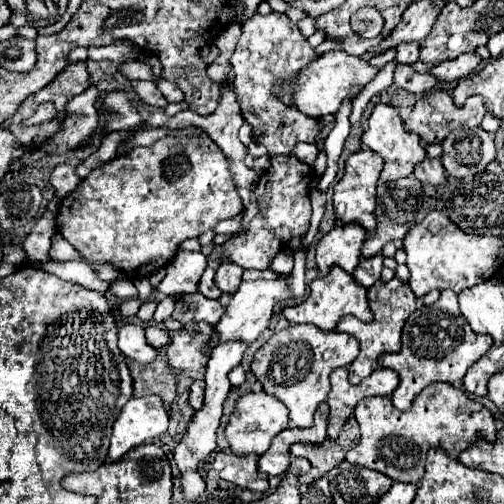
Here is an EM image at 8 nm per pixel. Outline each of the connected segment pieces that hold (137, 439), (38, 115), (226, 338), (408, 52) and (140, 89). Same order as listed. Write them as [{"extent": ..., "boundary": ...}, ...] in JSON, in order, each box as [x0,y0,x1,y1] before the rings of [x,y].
[{"extent":[110,396,168,460],"boundary":[[[160,396],[130,398],[114,422],[110,438],[110,460],[122,458],[128,450],[152,442],[156,436],[166,432],[168,414]]]},{"extent":[26,106,54,126],"boundary":[[[38,106],[38,110],[26,120],[26,126],[40,124],[40,122],[46,122],[50,118],[54,118],[54,106]]]},{"extent":[208,278,290,346],"boundary":[[[276,278],[276,280],[256,280],[256,282],[242,284],[238,288],[238,292],[232,296],[232,302],[228,304],[220,322],[214,326],[214,334],[208,342],[208,346],[218,346],[218,344],[224,344],[224,342],[230,342],[230,340],[238,340],[238,342],[244,342],[244,344],[254,342],[268,328],[270,318],[272,318],[272,308],[284,298],[290,298],[288,278],[284,278],[284,280],[280,280],[280,278]]]},{"extent":[394,44,418,64],"boundary":[[[402,44],[396,48],[396,58],[394,62],[396,64],[414,64],[418,60],[418,44]]]},{"extent":[132,80,168,108],"boundary":[[[132,80],[132,88],[134,92],[142,98],[142,102],[156,106],[156,108],[164,108],[168,104],[168,100],[162,96],[162,92],[158,90],[158,86],[154,82],[140,82],[140,80]]]}]

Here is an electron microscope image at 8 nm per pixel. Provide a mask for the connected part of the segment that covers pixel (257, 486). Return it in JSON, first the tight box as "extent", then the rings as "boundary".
{"extent":[206,454,270,492],"boundary":[[[216,454],[214,460],[206,464],[206,470],[212,470],[218,474],[218,478],[232,482],[240,488],[248,490],[258,490],[264,492],[270,488],[266,478],[260,478],[258,474],[258,456],[248,454],[248,456],[234,456],[234,454]]]}

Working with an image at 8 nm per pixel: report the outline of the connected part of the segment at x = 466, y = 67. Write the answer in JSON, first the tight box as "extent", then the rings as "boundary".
{"extent":[428,54,482,82],"boundary":[[[462,54],[454,60],[446,60],[438,66],[434,66],[428,74],[434,76],[438,82],[448,82],[448,80],[460,80],[470,76],[472,70],[476,70],[482,64],[482,60],[476,54]]]}

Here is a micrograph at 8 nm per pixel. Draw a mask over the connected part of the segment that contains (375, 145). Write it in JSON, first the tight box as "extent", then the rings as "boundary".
{"extent":[362,104,426,180],"boundary":[[[376,104],[370,120],[368,120],[368,128],[362,134],[362,142],[364,146],[368,146],[370,150],[378,152],[384,158],[384,170],[380,174],[382,180],[398,180],[398,178],[406,178],[414,172],[414,166],[418,162],[422,162],[422,158],[426,158],[426,150],[420,144],[418,134],[414,132],[406,132],[398,114],[398,108],[388,106],[388,104]]]}

